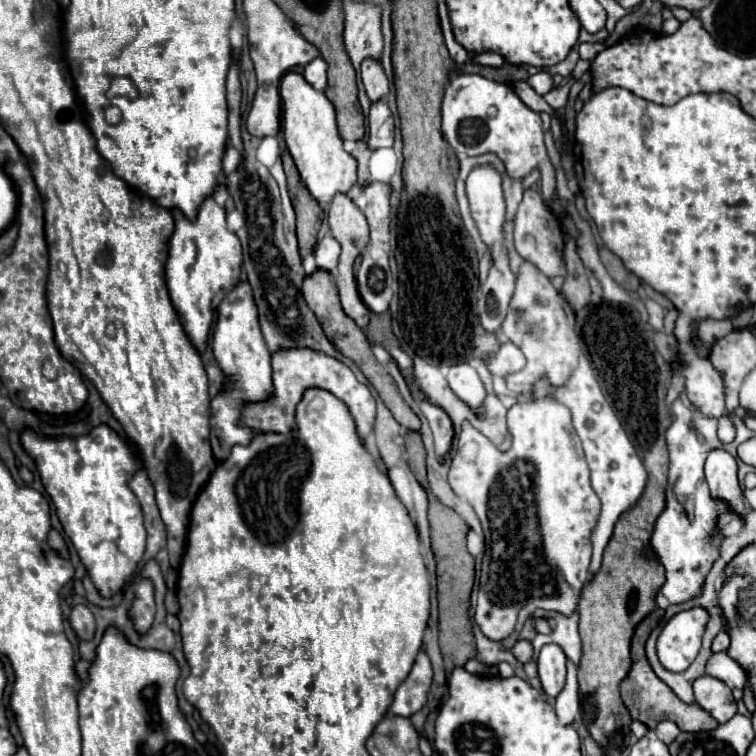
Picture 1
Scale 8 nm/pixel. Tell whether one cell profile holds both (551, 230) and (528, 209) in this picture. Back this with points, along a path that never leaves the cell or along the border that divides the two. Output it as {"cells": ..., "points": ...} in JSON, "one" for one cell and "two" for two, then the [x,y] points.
{"cells":"one","points":[[537,226]]}

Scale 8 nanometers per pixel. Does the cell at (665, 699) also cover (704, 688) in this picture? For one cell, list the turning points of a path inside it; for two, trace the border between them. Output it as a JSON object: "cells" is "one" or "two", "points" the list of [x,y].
{"cells":"two","points":[[694,703],[699,704],[703,710],[709,712],[720,725]]}

